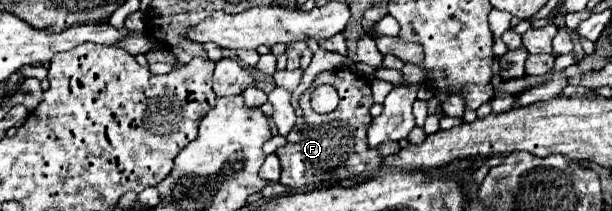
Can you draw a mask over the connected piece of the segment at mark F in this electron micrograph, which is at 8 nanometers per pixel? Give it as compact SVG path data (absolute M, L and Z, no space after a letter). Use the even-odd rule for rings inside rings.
M349 67L323 71L315 77L313 85L299 97L299 107L303 109L303 115L297 119L295 127L287 135L287 145L277 151L277 157L281 161L281 183L293 189L305 189L311 181L317 181L317 177L323 179L345 179L345 163L349 157L349 147L353 143L353 133L357 129L365 129L371 123L371 109L373 95L371 85L365 79L359 79ZM329 83L339 91L339 107L333 113L317 115L311 105L309 97L311 93L321 85Z

